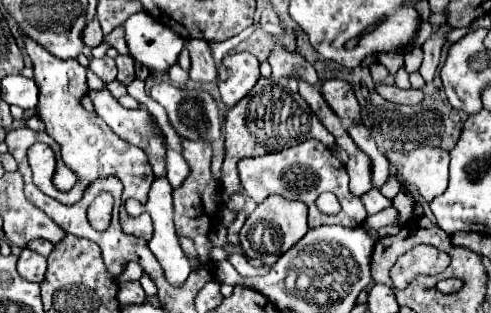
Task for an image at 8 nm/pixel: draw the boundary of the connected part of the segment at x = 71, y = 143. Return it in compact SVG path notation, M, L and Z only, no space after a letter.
M23 36L25 40L25 50L33 62L33 80L39 88L39 104L37 104L37 116L45 122L47 134L61 146L61 156L65 164L79 176L79 182L69 190L61 192L53 184L53 174L55 174L55 154L51 148L44 143L36 142L27 152L29 166L33 170L33 182L37 182L37 188L43 190L47 196L63 202L63 204L75 204L81 200L83 190L95 180L95 178L107 178L107 176L119 176L123 183L122 205L120 208L120 223L125 234L133 234L145 240L151 240L153 224L151 216L141 214L137 218L129 216L125 211L124 204L129 198L139 200L141 204L147 202L147 192L151 182L155 180L153 170L147 162L145 152L139 148L123 142L119 136L107 128L107 124L97 116L79 104L79 98L87 92L87 78L85 78L85 68L77 60L59 60L57 56L51 56L51 52L43 50L35 40L29 36Z

